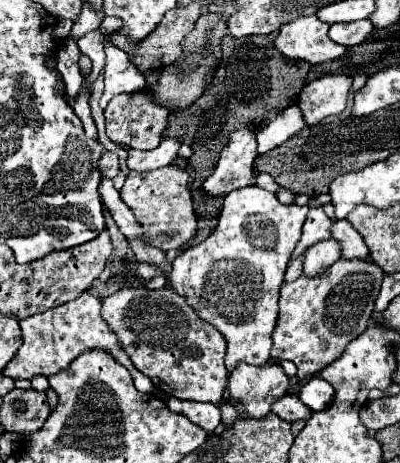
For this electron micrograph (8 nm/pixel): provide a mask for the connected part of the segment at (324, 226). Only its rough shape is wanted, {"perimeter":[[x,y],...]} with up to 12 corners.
{"perimeter":[[321,207],[311,209],[291,259],[331,239],[333,221]]}

